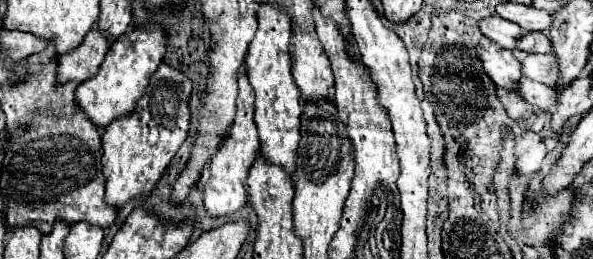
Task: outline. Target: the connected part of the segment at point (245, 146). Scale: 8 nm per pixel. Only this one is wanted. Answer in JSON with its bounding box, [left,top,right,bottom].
[204,66,260,218]

